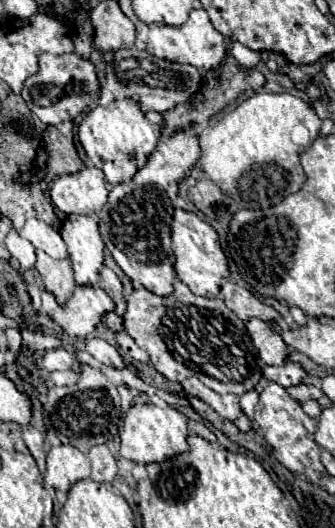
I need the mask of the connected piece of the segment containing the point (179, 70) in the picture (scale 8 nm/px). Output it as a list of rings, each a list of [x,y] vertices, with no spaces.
[[[124,48],[114,52],[112,62],[106,66],[106,88],[114,94],[116,100],[128,98],[140,104],[144,112],[156,110],[164,112],[174,108],[180,102],[190,100],[190,96],[198,90],[202,82],[202,74],[198,68],[188,66],[188,64],[174,64],[168,60],[160,60],[146,50],[136,50],[136,48]]]

